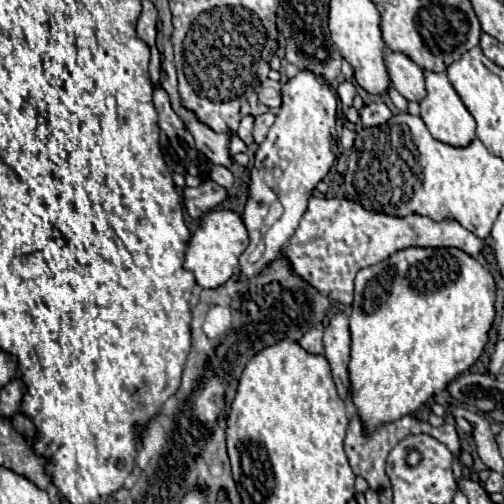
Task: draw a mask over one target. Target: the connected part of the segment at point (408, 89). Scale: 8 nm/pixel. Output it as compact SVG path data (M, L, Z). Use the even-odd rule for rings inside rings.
M387 51L385 65L389 71L391 85L409 101L421 101L425 97L425 79L423 69L413 63L401 51Z

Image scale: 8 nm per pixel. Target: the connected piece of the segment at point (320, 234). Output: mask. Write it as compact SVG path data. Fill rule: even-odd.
M311 197L305 217L301 219L299 229L291 237L283 255L289 257L293 271L313 283L321 295L343 305L351 305L353 281L359 269L377 265L391 253L405 247L457 247L471 257L477 257L485 247L485 239L475 237L475 233L459 225L455 219L431 221L431 217L423 215L391 217L387 213L363 209L363 205L355 199Z

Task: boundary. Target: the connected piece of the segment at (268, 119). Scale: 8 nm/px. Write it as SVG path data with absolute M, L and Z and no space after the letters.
M265 113L265 115L255 117L255 127L253 127L253 139L255 139L255 143L263 143L263 139L267 135L269 127L273 125L273 121L275 121L273 113Z

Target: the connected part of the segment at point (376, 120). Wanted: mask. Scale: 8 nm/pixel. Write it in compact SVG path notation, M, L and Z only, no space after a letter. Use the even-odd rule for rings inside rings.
M379 101L379 103L369 103L369 105L365 105L365 107L359 111L359 115L361 115L363 127L375 127L375 125L387 123L393 113L391 113L391 109L389 109L383 101Z

